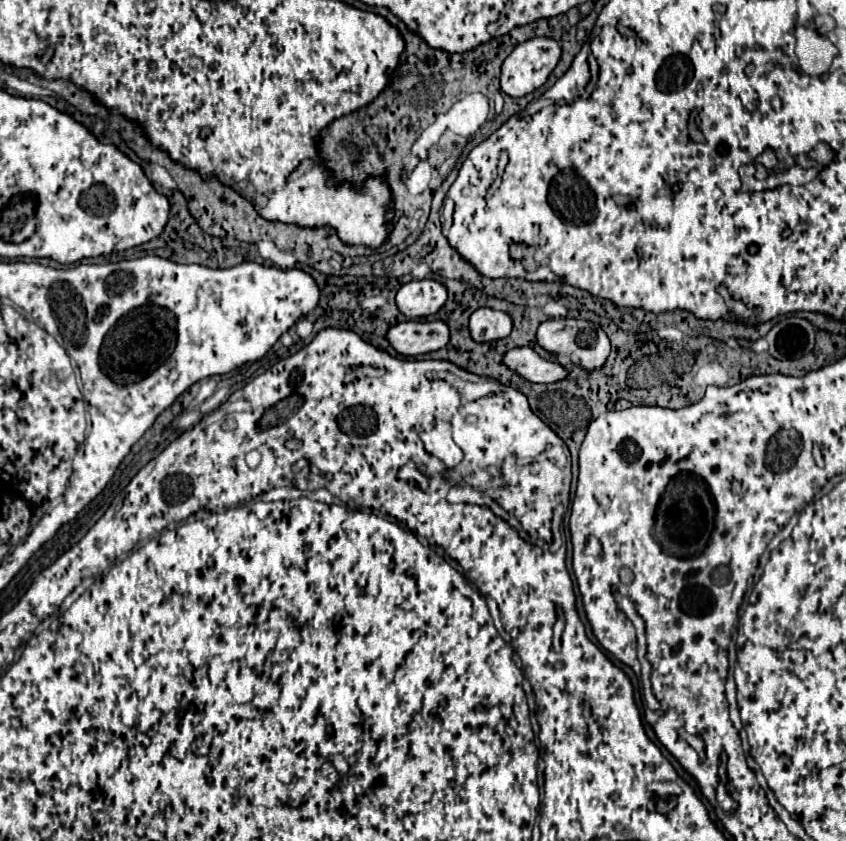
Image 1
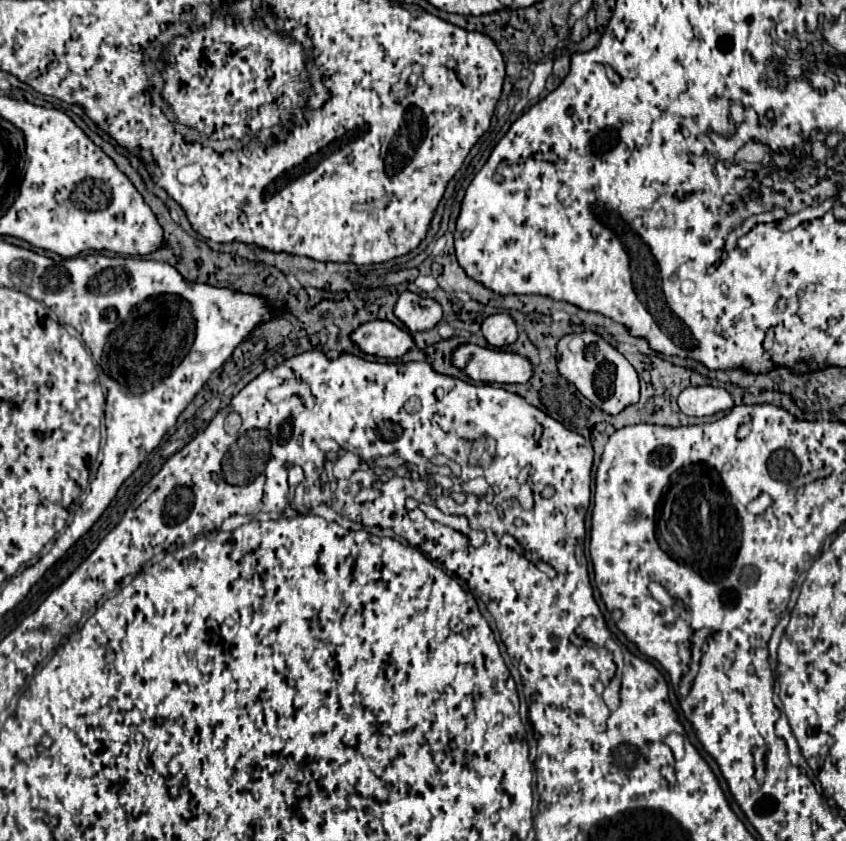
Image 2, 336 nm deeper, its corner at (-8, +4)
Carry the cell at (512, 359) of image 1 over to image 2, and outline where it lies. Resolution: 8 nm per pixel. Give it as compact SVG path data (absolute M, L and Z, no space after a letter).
M464 343L450 353L450 359L452 365L472 381L526 383L532 377L532 363L526 357L502 349Z

